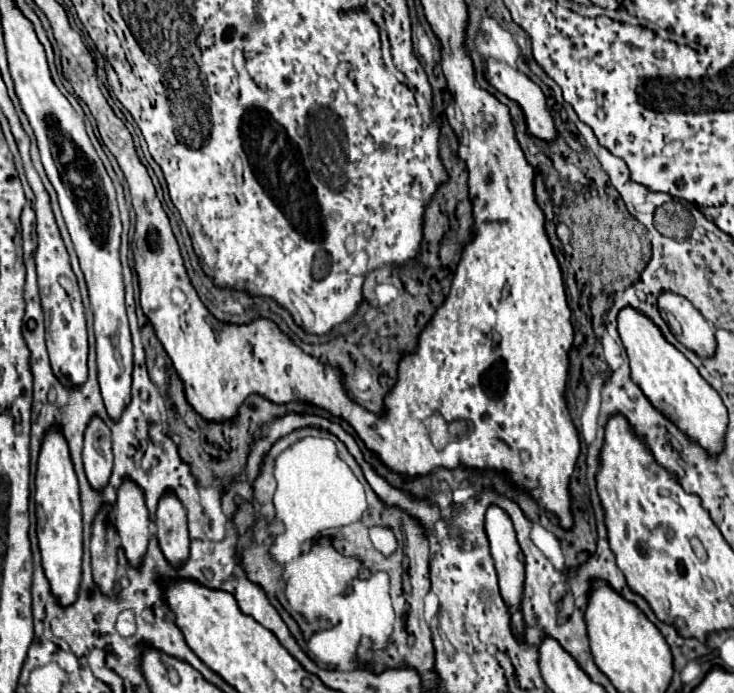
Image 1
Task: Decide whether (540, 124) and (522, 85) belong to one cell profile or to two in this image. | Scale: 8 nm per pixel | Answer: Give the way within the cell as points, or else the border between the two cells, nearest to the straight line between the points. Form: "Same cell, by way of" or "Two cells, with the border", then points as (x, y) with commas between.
Same cell, by way of (534, 105)

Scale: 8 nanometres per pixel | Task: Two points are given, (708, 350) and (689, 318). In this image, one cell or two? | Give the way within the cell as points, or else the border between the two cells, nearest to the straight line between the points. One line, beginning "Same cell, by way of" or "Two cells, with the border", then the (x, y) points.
Same cell, by way of (698, 335)

